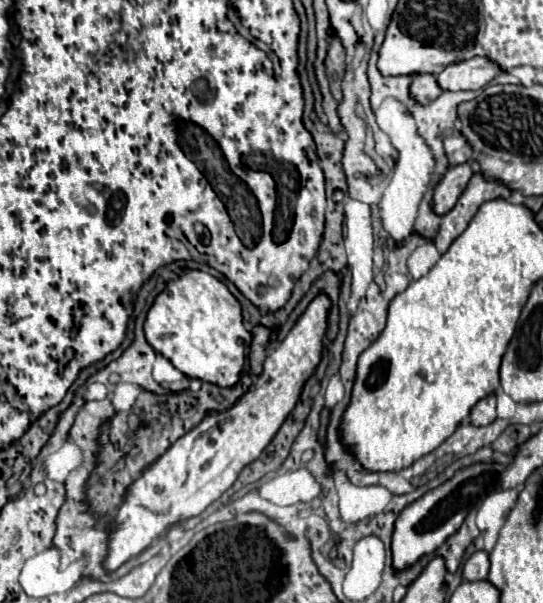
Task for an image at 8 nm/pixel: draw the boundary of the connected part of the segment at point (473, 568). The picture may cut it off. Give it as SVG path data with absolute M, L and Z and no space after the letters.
M474 552L464 568L462 568L462 578L468 582L476 582L476 580L486 580L488 576L488 554L486 552Z

